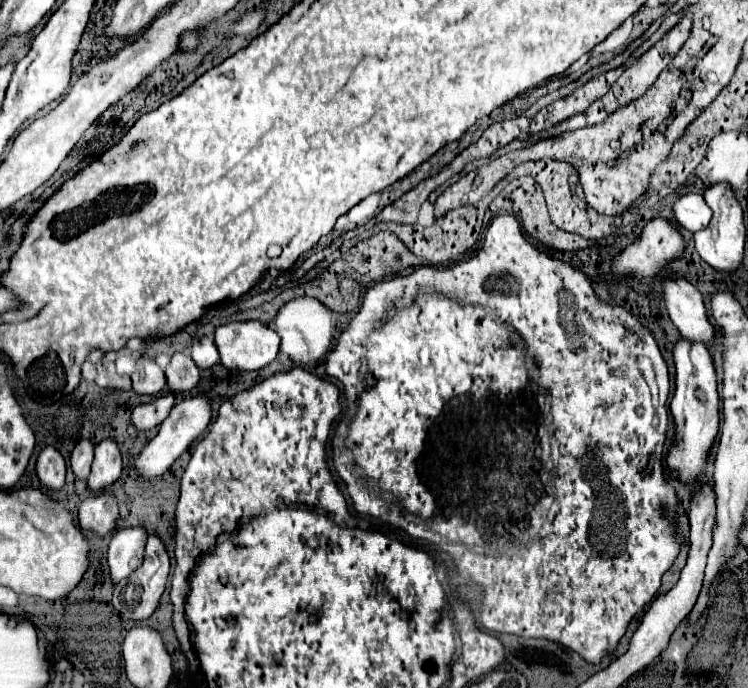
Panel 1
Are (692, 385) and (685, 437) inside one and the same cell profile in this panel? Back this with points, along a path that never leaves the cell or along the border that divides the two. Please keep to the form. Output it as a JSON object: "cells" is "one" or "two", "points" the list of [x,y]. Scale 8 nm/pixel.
{"cells":"one","points":[[689,412],[688,435]]}

